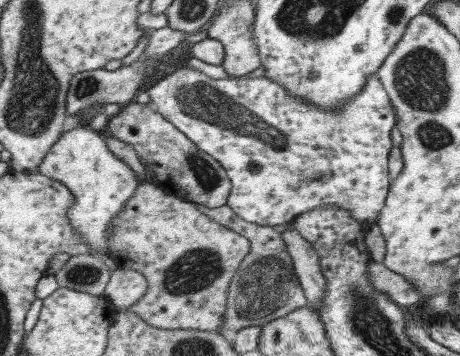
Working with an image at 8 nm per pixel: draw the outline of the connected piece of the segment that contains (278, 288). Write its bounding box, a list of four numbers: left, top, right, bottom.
[196,204,308,331]

